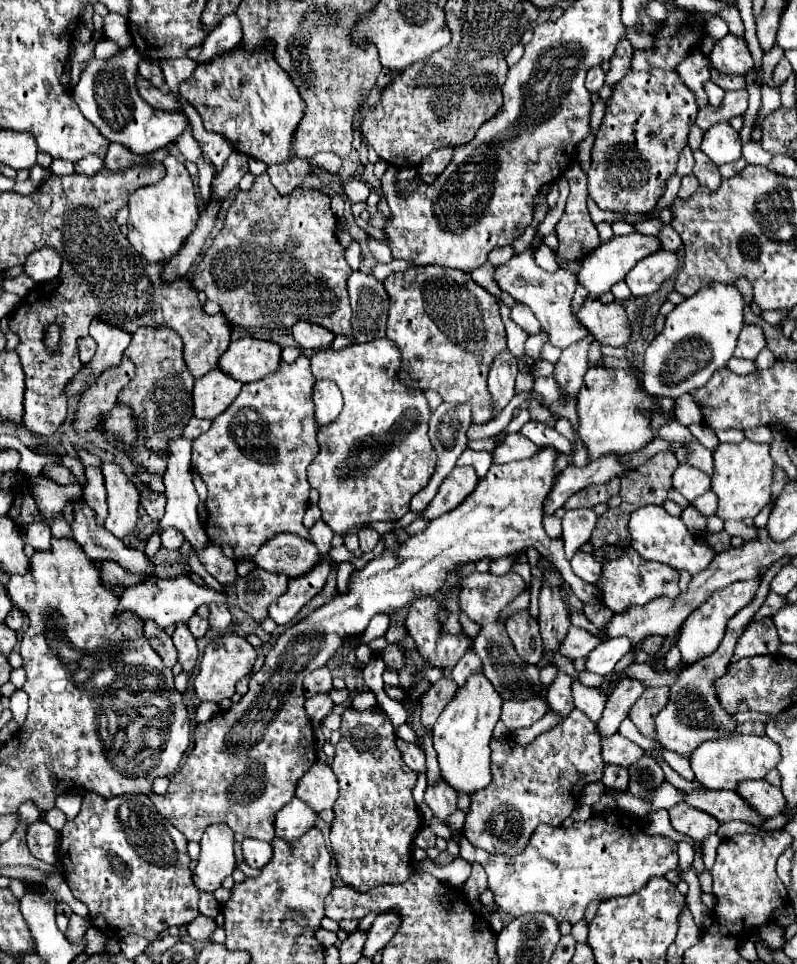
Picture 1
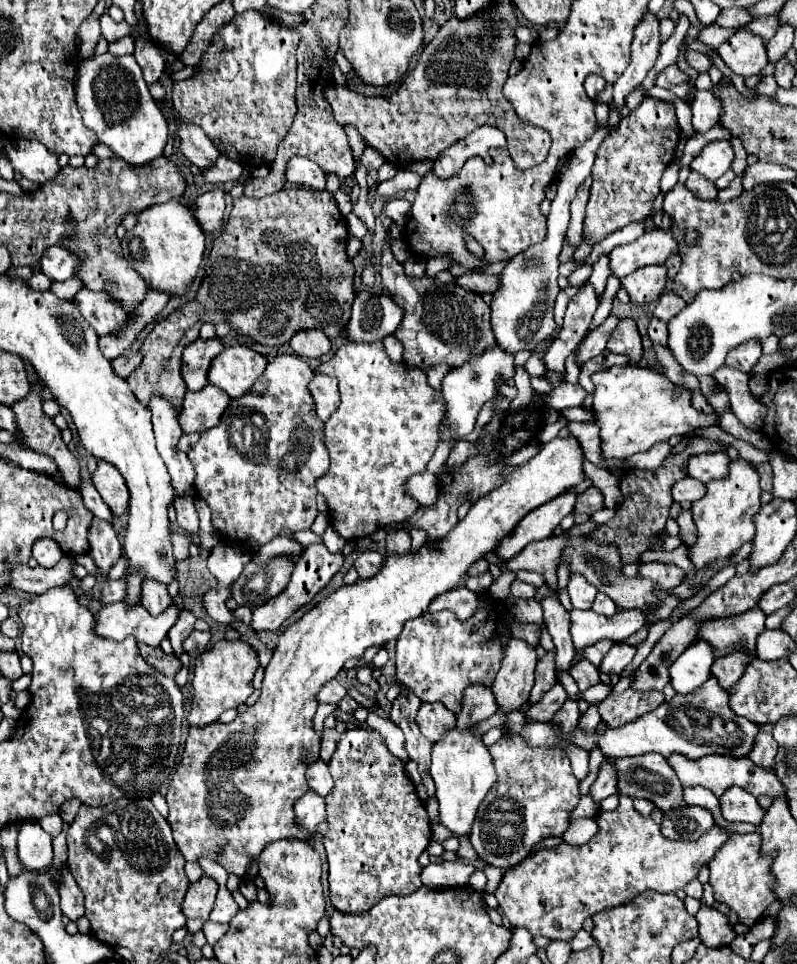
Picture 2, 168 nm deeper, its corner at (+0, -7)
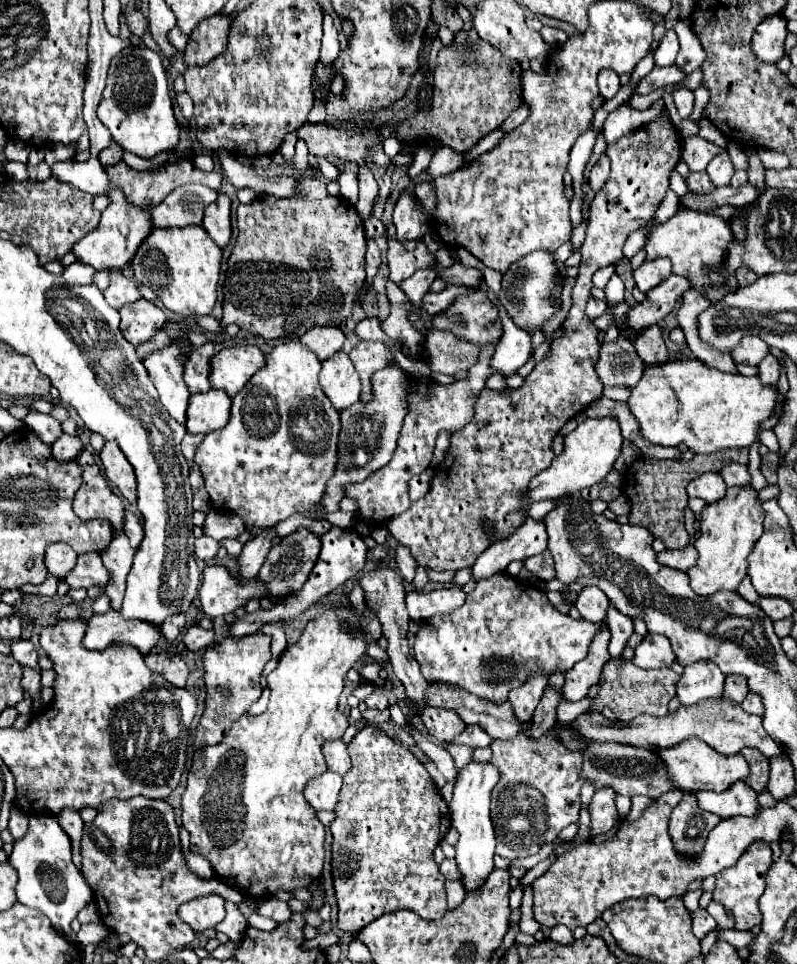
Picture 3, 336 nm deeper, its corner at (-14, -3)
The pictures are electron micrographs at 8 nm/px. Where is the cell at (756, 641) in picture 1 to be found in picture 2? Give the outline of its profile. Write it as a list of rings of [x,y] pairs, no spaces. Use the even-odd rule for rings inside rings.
[[[732,653],[732,657],[716,659],[712,665],[712,677],[716,677],[720,687],[728,691],[742,677],[742,671],[746,669],[748,659],[750,659],[748,653]]]

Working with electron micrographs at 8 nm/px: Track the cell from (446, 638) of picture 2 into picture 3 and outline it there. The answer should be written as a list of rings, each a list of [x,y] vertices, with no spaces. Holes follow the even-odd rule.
[[[496,573],[488,579],[480,579],[476,589],[468,593],[466,603],[456,613],[434,615],[420,623],[420,629],[414,637],[414,657],[420,663],[422,675],[426,679],[444,681],[476,697],[488,699],[492,703],[502,703],[508,697],[508,691],[514,689],[514,685],[522,685],[522,681],[536,671],[552,675],[554,669],[560,669],[562,673],[566,673],[576,661],[586,657],[590,643],[604,627],[606,621],[576,621],[570,615],[562,615],[548,601],[546,593],[538,591],[536,587],[524,585],[506,573]]]

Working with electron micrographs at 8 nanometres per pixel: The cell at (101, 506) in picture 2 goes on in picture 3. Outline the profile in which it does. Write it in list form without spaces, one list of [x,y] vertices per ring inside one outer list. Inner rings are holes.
[[[130,511],[124,513],[124,533],[126,533],[126,537],[130,539],[130,545],[132,545],[134,549],[138,549],[138,545],[140,545],[140,541],[142,541],[142,523],[140,523],[140,519],[138,519],[134,513],[130,513]]]

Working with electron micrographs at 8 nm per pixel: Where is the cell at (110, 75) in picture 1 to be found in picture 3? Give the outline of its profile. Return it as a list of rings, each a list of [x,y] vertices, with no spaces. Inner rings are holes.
[[[140,45],[126,47],[114,57],[108,69],[106,89],[98,105],[98,119],[112,133],[112,139],[126,151],[138,157],[152,159],[160,153],[174,151],[180,137],[180,125],[172,111],[172,99],[168,93],[168,81],[162,67],[162,59],[156,51]]]

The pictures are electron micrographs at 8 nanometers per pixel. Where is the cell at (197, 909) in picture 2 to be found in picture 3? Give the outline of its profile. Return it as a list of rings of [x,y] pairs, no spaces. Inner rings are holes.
[[[206,895],[206,897],[192,899],[190,903],[184,903],[178,911],[182,921],[186,921],[198,933],[208,927],[214,927],[226,915],[224,899],[220,895]]]

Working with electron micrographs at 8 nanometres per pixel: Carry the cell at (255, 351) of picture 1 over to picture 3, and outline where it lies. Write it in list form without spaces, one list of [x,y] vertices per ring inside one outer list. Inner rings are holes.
[[[238,345],[238,347],[226,347],[220,353],[216,353],[210,361],[210,385],[216,389],[228,391],[232,397],[250,381],[254,373],[266,367],[266,357],[256,345]]]

